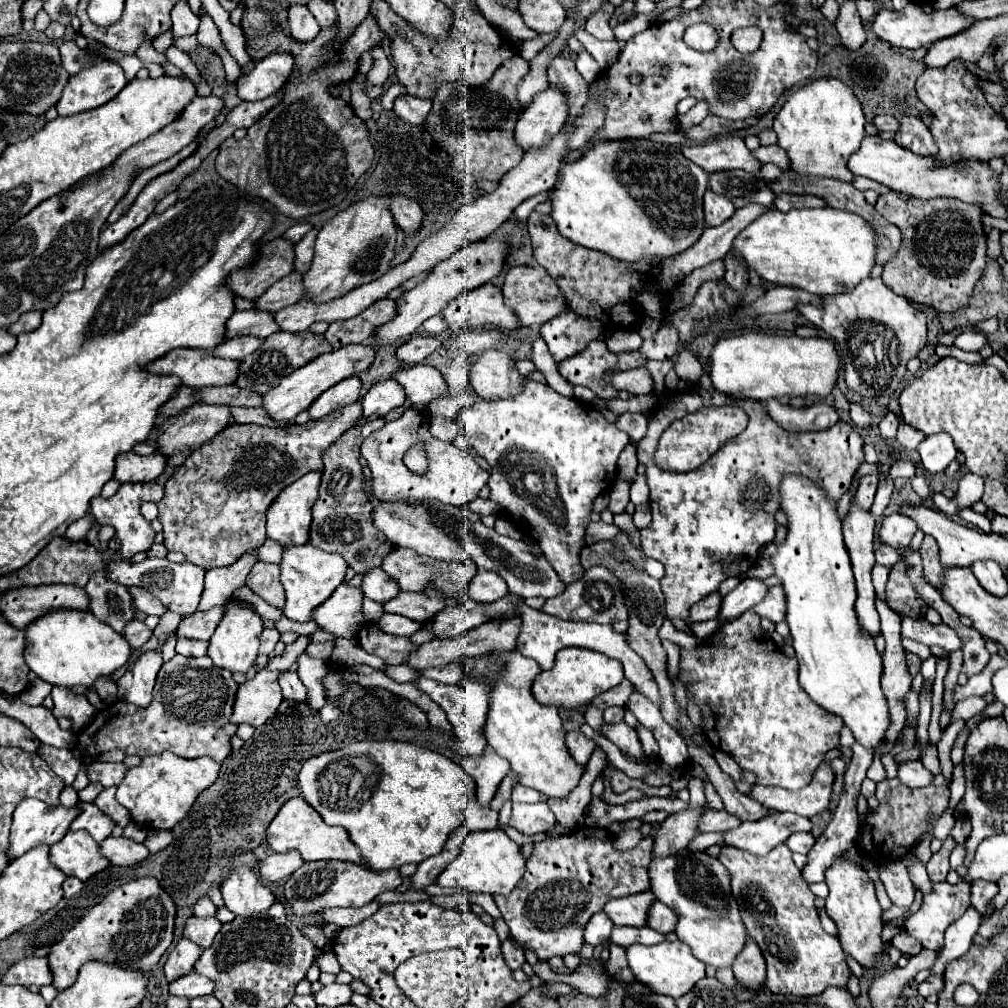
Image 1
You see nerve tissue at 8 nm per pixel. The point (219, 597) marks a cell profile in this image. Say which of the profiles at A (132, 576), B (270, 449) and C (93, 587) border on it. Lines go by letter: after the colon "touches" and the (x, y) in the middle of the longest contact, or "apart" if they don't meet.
A: touches (202, 591)
B: touches (233, 563)
C: apart

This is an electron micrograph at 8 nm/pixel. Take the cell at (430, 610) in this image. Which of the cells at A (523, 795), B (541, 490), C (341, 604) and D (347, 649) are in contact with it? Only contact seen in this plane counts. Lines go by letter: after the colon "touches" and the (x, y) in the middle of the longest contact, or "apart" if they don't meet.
A: apart
B: apart
C: apart
D: apart

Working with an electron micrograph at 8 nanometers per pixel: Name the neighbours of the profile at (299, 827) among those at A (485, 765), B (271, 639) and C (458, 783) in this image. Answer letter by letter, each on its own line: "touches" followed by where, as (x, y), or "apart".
A: apart
B: apart
C: touches (336, 825)

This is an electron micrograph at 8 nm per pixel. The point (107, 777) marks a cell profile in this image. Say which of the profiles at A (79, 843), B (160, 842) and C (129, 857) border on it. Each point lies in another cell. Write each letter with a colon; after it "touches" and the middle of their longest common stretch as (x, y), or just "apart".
A: apart
B: apart
C: apart

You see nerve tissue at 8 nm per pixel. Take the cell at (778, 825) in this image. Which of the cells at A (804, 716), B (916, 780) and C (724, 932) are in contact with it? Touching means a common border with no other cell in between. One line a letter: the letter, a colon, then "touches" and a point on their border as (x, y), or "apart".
A: apart
B: apart
C: apart

